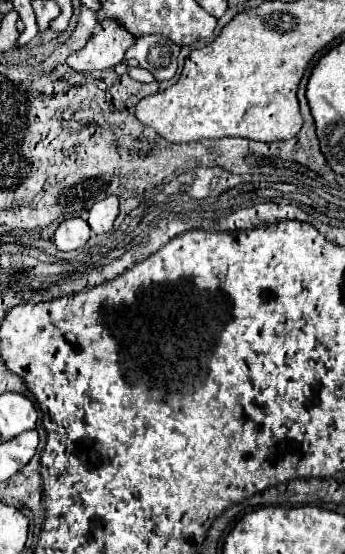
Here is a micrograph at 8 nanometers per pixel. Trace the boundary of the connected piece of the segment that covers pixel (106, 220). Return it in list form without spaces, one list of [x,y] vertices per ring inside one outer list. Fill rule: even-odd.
[[[115,195],[97,201],[91,209],[89,209],[89,227],[93,229],[93,233],[109,233],[113,229],[115,217],[119,215],[119,199]]]

